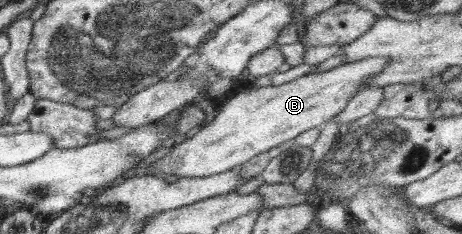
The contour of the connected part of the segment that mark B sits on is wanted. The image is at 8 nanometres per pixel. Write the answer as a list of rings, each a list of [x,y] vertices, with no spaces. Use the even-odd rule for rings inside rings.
[[[368,57],[356,62],[342,63],[342,65],[328,71],[308,73],[279,86],[252,86],[245,91],[239,92],[233,98],[230,98],[228,102],[225,102],[224,106],[218,105],[218,115],[211,122],[203,124],[190,135],[178,139],[176,143],[170,146],[169,153],[166,153],[162,159],[152,161],[147,175],[160,177],[154,174],[155,170],[158,169],[164,174],[173,174],[179,178],[202,178],[240,167],[253,156],[280,146],[283,142],[295,139],[305,130],[320,127],[323,123],[332,119],[333,116],[340,114],[346,108],[348,101],[359,90],[366,87],[367,82],[377,72],[382,72],[388,66],[387,62],[389,60],[384,57]]]

